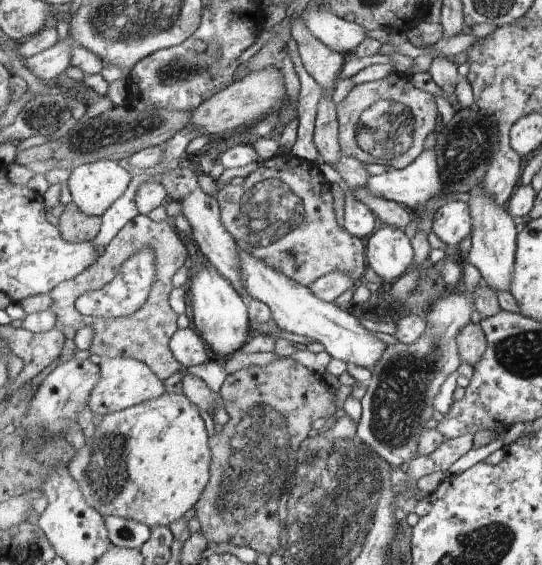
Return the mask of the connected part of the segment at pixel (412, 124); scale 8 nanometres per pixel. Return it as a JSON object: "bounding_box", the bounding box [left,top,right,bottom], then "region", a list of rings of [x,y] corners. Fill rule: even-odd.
{"bounding_box":[337,73,440,169],"region":[[[391,73],[383,80],[353,86],[349,94],[337,105],[337,112],[343,154],[369,166],[380,164],[395,169],[407,168],[423,154],[427,136],[440,128],[435,95],[417,88],[412,77],[404,73]]]}

